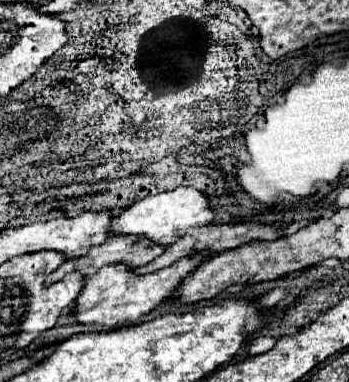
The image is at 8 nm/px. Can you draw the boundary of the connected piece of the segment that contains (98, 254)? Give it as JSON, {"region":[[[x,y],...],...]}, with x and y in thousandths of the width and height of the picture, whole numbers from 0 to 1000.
{"region":[[[395,615],[309,620],[292,641],[258,652],[258,662],[241,678],[212,673],[212,678],[183,683],[143,725],[132,725],[132,741],[172,736],[183,725],[183,715],[195,715],[195,709],[229,709],[241,720],[269,720],[287,699],[315,694],[315,688],[361,688],[367,699],[401,699],[401,694],[441,683],[453,668],[464,668],[464,657],[476,657],[470,641],[447,641],[447,636],[407,652],[401,626],[407,620],[395,620]]]}

